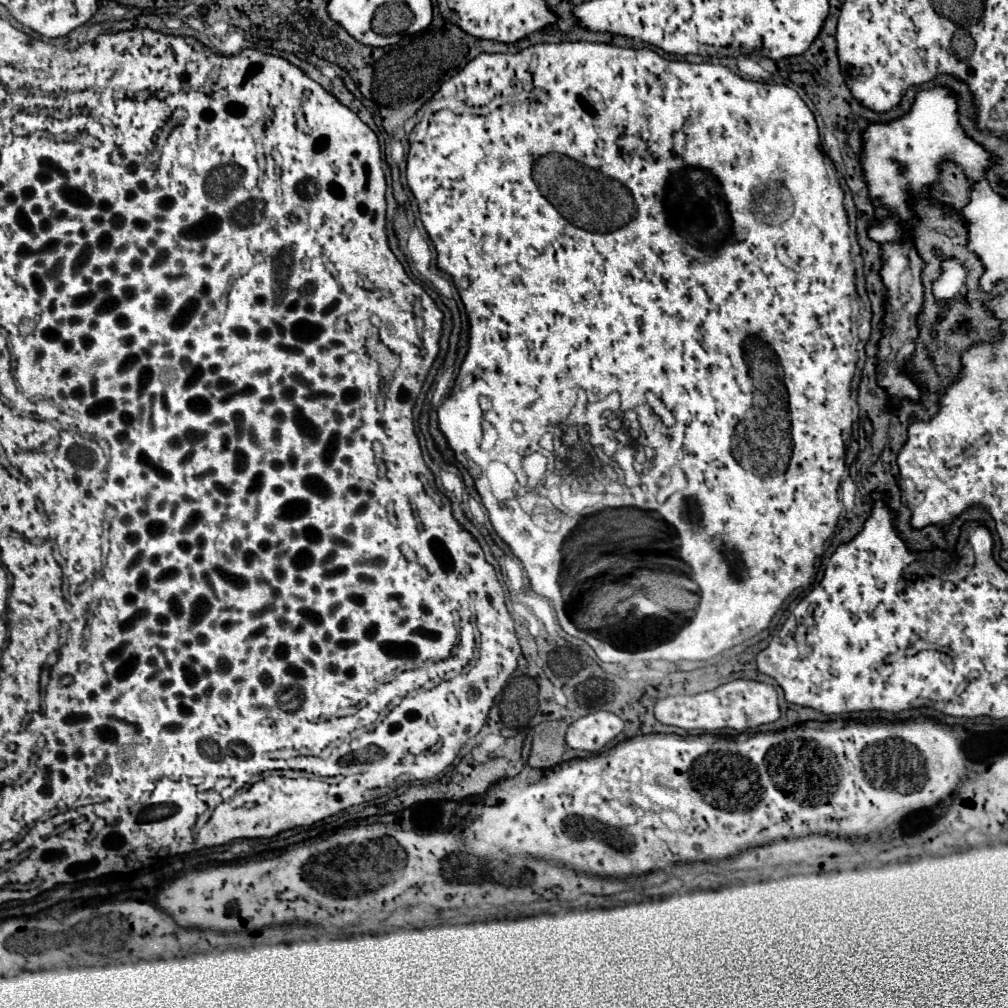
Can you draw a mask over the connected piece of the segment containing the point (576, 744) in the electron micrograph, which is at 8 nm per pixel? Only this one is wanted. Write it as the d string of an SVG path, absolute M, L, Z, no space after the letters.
M594 712L578 718L566 732L566 744L570 748L598 752L624 728L624 722L612 712Z

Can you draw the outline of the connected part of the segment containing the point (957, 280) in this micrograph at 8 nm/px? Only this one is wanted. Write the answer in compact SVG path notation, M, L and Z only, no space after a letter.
M958 260L942 262L942 276L934 282L936 298L954 298L964 294L964 266Z

